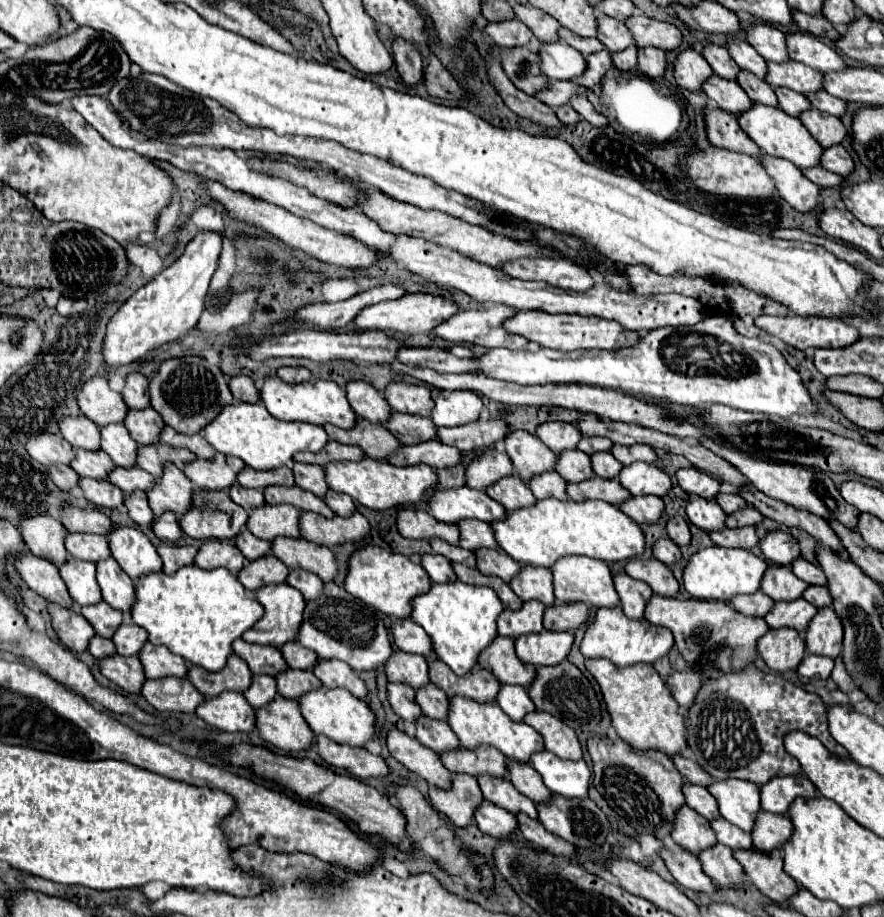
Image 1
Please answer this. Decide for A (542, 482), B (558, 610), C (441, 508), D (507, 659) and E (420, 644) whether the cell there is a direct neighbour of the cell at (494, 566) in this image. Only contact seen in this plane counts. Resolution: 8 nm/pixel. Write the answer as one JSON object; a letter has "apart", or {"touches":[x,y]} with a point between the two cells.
{"A":"apart","B":"apart","C":"apart","D":"apart","E":"apart"}

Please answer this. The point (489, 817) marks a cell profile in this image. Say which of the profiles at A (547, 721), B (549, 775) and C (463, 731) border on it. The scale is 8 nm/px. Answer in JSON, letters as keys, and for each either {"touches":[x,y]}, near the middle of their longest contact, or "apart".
{"A":"apart","B":"apart","C":"apart"}

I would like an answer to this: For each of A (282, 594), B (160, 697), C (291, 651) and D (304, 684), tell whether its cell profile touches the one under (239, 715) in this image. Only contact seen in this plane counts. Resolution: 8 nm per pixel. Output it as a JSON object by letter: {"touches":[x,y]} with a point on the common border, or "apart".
{"A":"apart","B":{"touches":[198,706]},"C":"apart","D":"apart"}

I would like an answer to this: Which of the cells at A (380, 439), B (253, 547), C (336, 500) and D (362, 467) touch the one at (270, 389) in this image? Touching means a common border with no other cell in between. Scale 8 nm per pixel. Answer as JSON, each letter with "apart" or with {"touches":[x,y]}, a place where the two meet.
{"A":{"touches":[341,427]},"B":"apart","C":"apart","D":"apart"}

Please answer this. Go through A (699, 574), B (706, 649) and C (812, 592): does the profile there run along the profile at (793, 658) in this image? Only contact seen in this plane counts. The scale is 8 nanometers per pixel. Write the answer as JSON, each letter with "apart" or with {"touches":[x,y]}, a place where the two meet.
{"A":"apart","B":{"touches":[757,641]},"C":"apart"}

